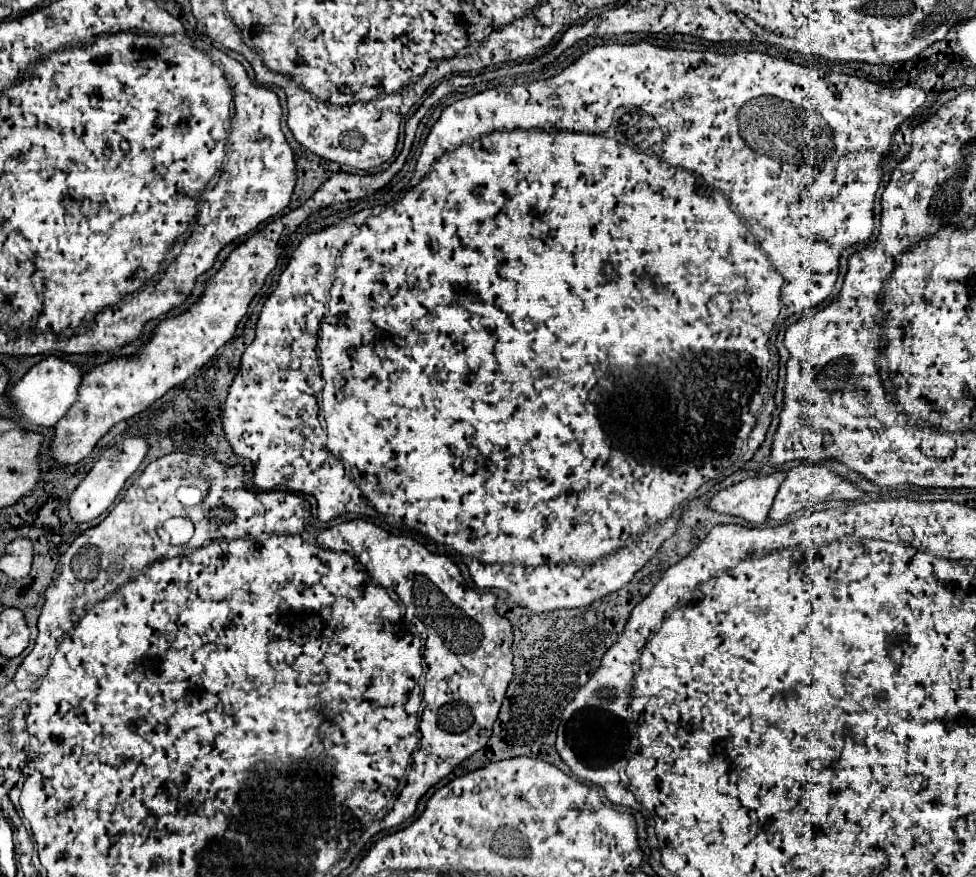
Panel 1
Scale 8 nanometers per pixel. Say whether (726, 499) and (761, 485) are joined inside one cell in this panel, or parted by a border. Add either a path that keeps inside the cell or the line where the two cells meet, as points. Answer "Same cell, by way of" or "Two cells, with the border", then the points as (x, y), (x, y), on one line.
Same cell, by way of (746, 492)

